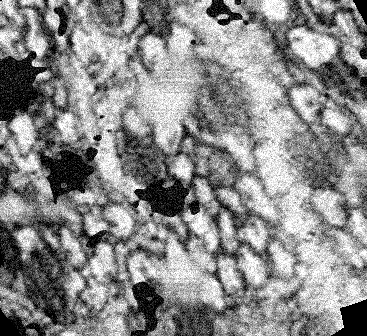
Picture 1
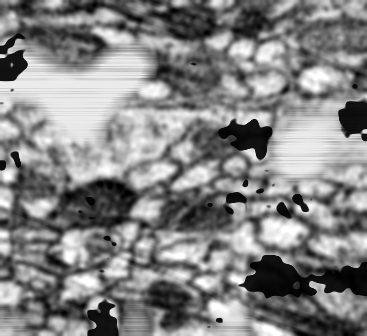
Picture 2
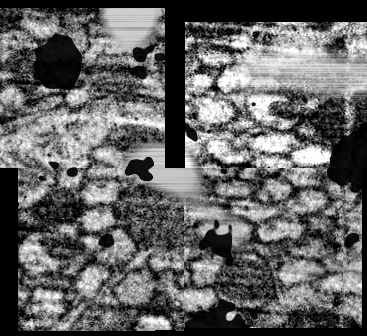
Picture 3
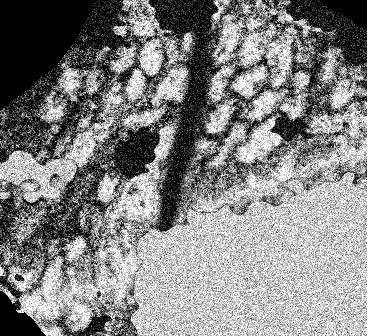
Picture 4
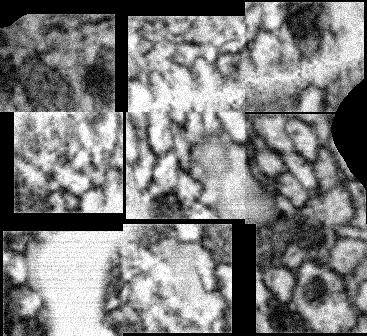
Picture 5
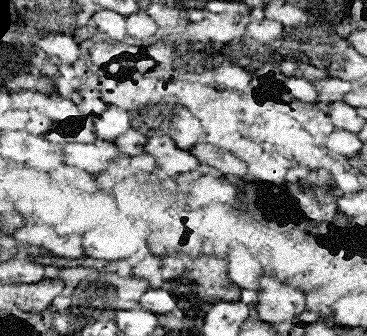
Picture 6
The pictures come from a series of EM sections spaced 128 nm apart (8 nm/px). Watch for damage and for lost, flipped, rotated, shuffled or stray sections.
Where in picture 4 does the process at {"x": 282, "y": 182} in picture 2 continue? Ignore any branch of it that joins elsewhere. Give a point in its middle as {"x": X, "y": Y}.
{"x": 222, "y": 115}

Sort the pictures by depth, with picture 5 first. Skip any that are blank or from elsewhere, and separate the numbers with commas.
5, 1, 3, 4, 6, 2

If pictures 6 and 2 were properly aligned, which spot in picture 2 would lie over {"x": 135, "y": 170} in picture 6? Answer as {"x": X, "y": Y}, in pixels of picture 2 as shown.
{"x": 216, "y": 190}

